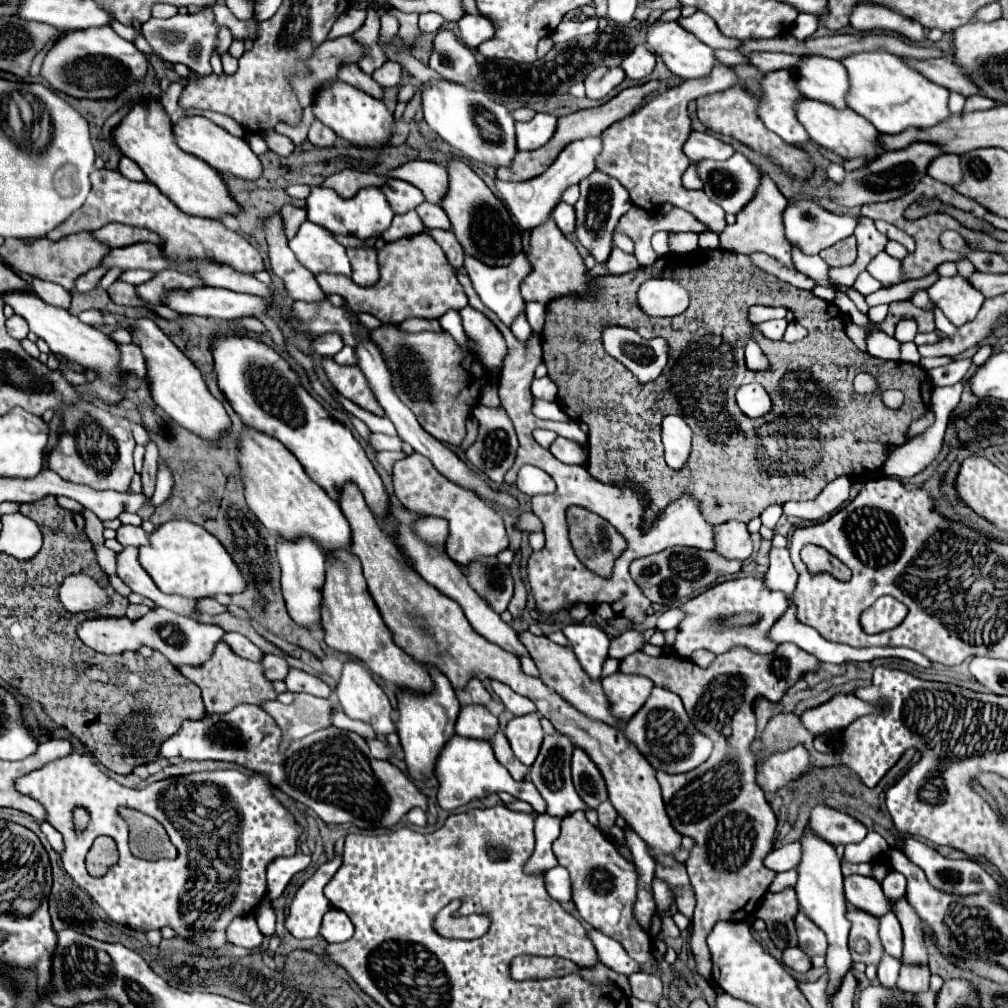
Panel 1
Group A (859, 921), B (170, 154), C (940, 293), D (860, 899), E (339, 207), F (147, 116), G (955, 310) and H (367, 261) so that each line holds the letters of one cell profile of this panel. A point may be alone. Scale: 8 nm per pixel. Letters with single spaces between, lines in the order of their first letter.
A
B F
C G
D
E
H

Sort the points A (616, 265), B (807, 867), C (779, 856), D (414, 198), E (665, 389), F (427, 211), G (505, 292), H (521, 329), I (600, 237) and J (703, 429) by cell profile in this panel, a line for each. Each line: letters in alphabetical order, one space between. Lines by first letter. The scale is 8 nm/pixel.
A
B
C
D
E J
F
G
H
I

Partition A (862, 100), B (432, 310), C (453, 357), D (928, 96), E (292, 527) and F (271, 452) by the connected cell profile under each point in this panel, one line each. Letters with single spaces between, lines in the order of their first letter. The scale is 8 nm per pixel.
A D
B
C
E F

